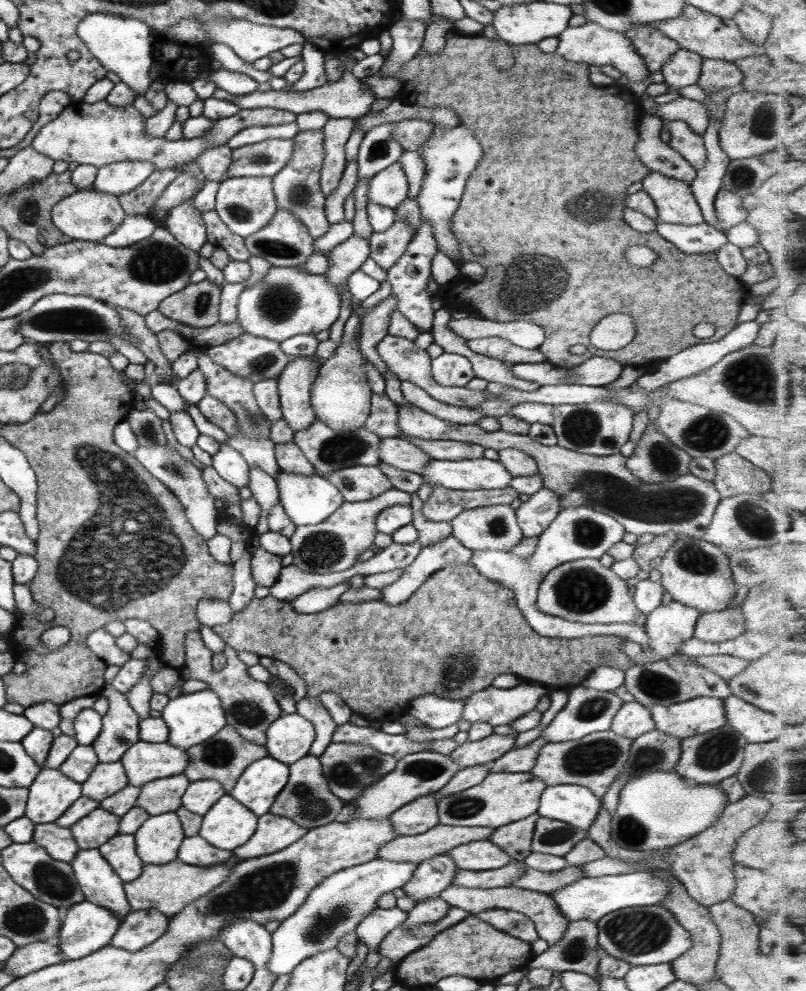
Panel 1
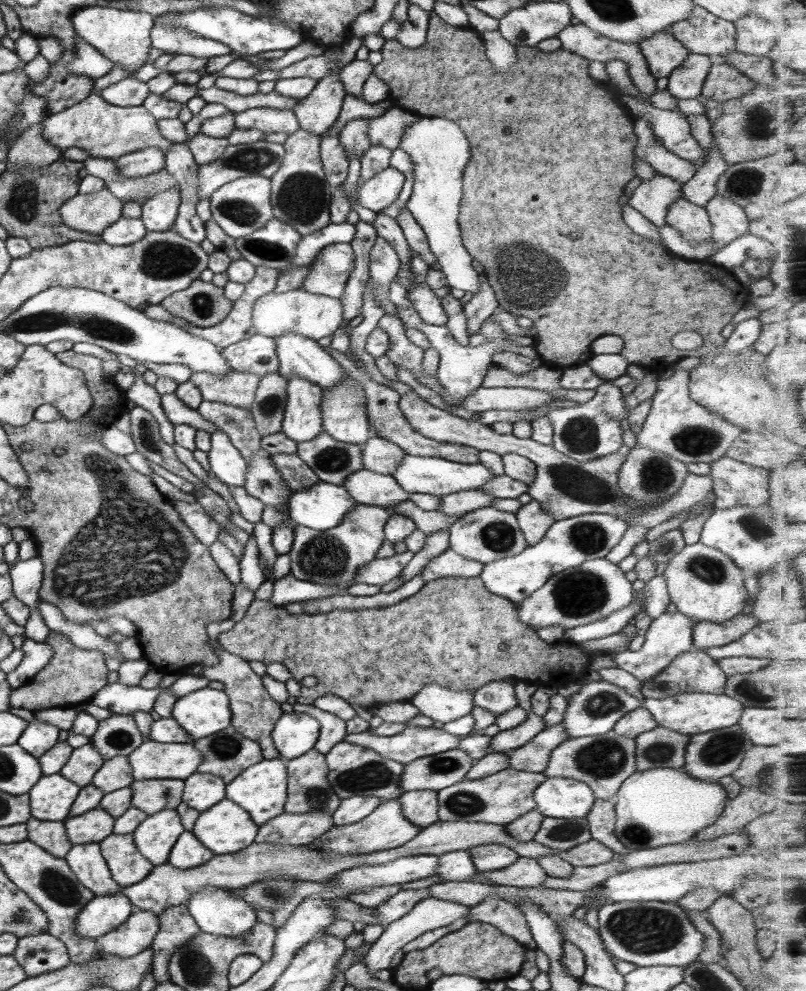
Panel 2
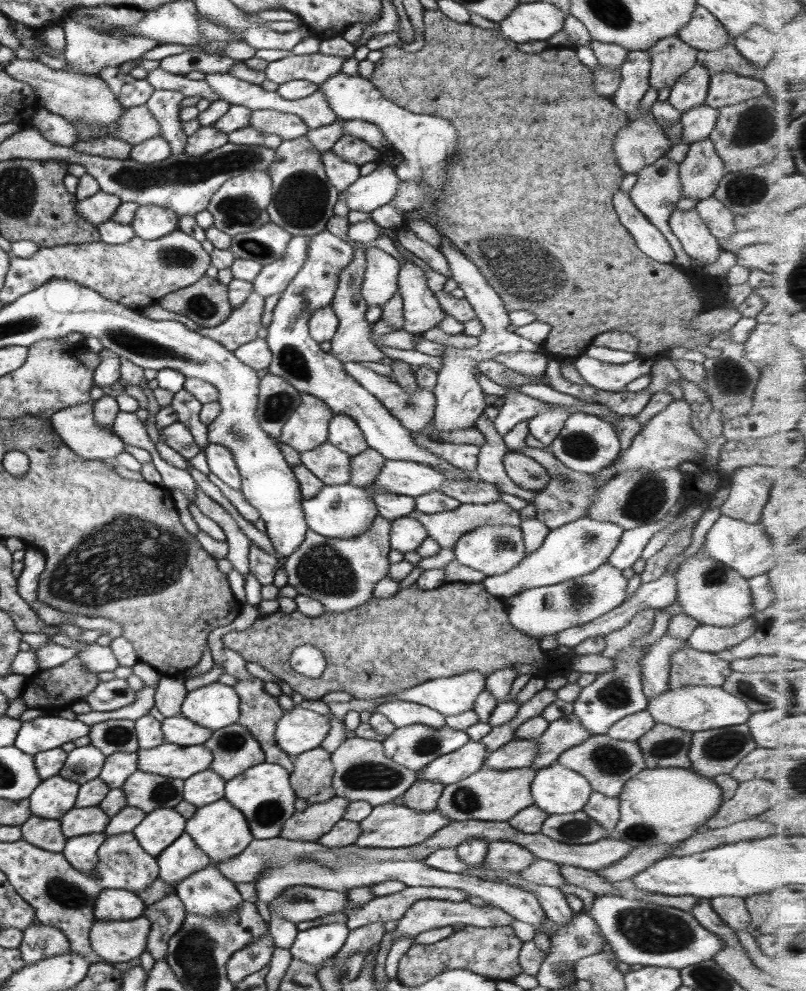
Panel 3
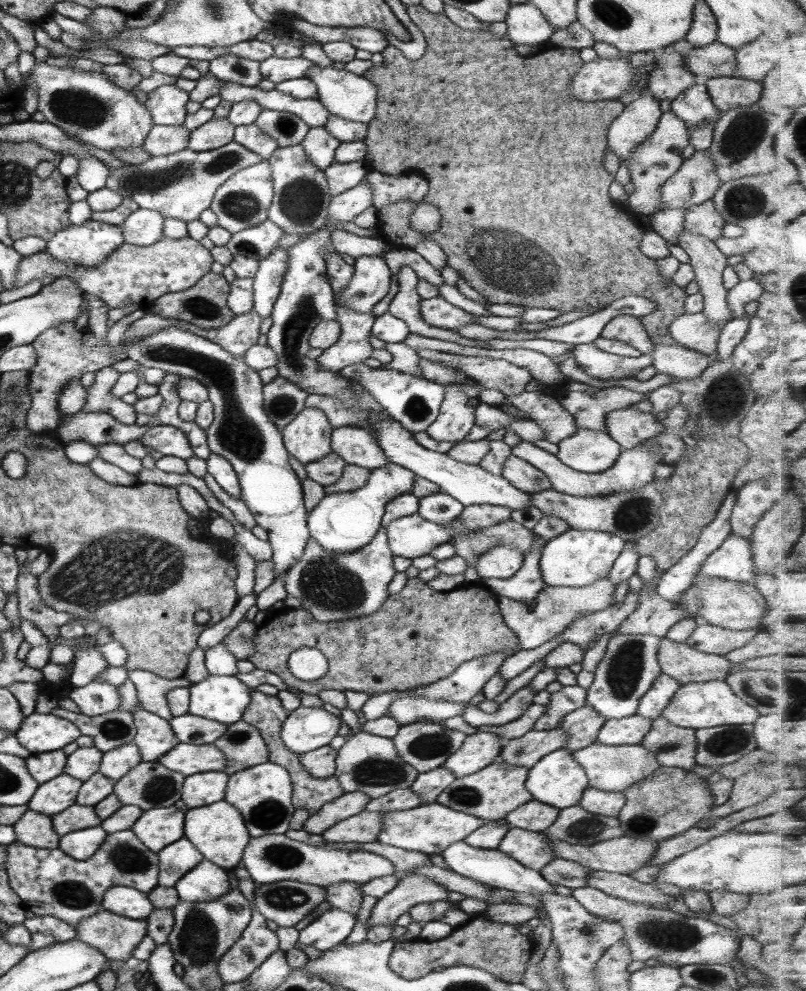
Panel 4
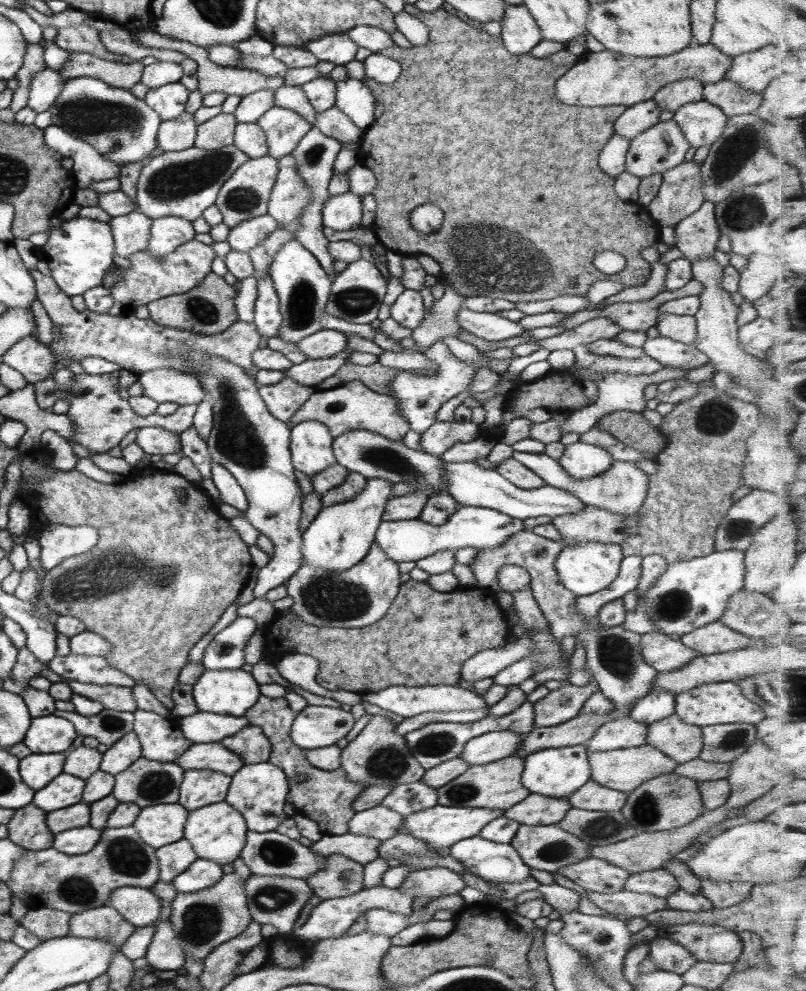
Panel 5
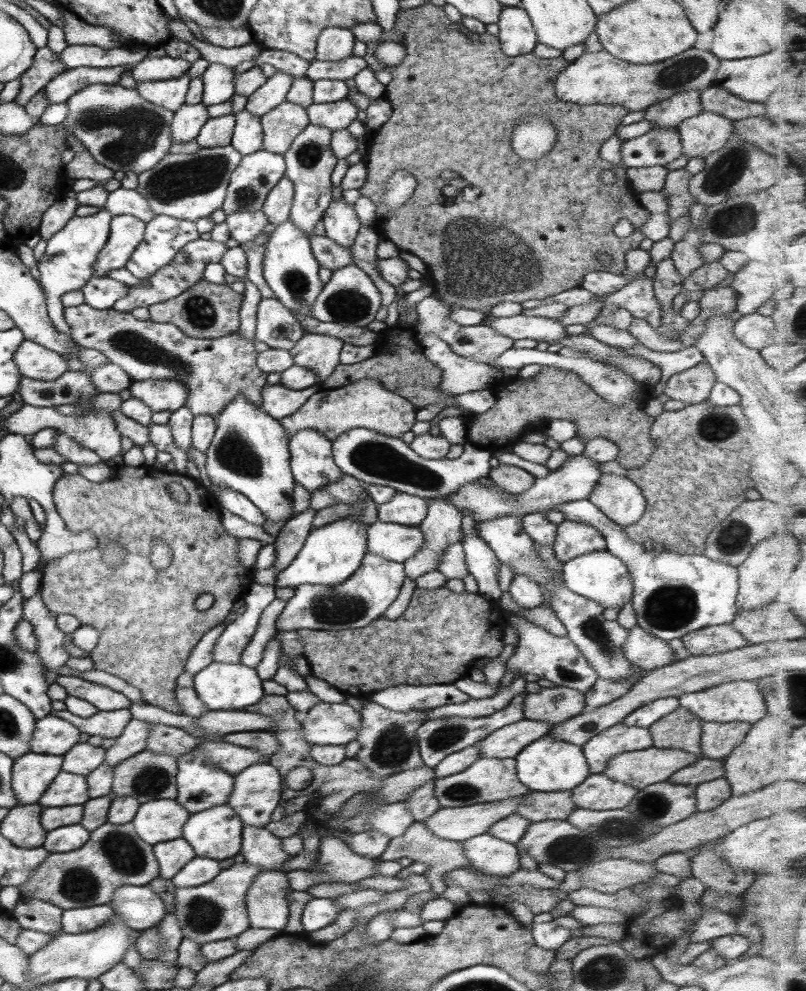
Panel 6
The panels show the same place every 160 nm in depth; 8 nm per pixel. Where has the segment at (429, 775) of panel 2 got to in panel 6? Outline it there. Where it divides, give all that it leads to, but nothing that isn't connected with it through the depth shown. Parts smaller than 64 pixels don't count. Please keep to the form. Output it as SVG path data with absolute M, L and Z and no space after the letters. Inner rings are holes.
M523 718L495 730L475 745L480 748L482 758L516 758L533 740L548 735L554 725Z

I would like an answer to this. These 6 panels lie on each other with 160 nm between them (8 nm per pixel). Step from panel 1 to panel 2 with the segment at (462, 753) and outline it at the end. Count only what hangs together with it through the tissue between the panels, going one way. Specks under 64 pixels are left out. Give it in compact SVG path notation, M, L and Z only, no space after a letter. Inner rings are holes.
M530 712L530 722L523 722L520 726L494 735L490 741L489 752L507 753L509 750L520 748L545 728L543 717Z

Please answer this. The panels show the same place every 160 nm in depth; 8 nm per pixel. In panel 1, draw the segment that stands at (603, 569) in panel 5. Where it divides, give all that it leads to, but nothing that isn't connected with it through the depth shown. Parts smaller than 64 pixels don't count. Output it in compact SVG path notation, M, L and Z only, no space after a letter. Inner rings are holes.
M587 506L563 508L548 525L548 528L538 537L536 551L532 553L532 556L524 556L524 559L522 559L512 552L484 550L482 552L473 552L472 565L484 578L500 584L506 590L512 590L517 607L522 612L526 623L534 632L544 638L572 639L613 635L626 637L628 640L646 645L650 642L650 639L646 636L645 628L636 626L634 623L582 624L563 621L558 617L540 613L536 606L538 588L550 570L554 570L556 566L566 564L566 562L582 560L582 558L599 560L610 550L610 546L622 541L625 532L626 530L621 522L595 508Z

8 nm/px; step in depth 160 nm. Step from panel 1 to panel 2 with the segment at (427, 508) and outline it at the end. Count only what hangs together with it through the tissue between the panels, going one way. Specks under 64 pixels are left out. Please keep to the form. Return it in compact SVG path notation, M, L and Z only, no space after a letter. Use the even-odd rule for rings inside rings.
M478 489L461 490L460 492L441 495L438 509L444 514L454 516L491 506L495 499L492 495Z

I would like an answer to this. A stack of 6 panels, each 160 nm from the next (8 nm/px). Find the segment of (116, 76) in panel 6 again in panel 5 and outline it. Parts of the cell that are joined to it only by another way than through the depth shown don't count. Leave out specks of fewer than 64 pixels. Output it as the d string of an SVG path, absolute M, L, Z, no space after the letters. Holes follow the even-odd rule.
M46 67L34 75L30 82L30 98L27 107L35 113L42 113L52 108L52 104L60 98L60 92L64 90L66 79L61 72Z

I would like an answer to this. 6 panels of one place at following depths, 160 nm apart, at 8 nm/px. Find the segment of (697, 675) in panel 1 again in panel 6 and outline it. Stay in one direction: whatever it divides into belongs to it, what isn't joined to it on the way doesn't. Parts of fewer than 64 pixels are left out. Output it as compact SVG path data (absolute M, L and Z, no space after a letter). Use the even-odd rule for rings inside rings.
M638 626L628 632L624 656L633 665L648 670L672 664L676 660L668 641L658 639Z

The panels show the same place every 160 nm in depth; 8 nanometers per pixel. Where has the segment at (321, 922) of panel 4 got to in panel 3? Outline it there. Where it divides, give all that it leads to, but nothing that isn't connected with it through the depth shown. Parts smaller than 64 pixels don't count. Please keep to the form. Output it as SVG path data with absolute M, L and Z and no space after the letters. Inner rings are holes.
M331 922L298 931L289 948L290 954L302 962L322 967L325 960L335 956L342 948L350 931L344 922Z

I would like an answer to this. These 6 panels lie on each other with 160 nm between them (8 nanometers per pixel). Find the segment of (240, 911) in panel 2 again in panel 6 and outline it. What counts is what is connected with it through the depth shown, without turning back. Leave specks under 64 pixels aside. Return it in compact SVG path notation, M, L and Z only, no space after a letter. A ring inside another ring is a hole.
M194 857L171 878L171 881L176 888L198 886L210 882L221 870L219 861Z

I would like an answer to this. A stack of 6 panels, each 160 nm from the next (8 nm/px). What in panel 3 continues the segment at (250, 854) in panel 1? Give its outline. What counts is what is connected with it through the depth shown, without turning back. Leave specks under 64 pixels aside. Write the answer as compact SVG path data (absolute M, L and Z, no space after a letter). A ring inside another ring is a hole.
M338 796L326 802L306 806L286 820L280 837L287 840L312 842L330 832L343 816L350 800Z

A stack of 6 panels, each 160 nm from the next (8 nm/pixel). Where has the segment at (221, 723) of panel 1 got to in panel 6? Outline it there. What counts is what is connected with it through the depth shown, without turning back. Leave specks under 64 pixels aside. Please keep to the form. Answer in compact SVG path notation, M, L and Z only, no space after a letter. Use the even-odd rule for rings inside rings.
M214 662L193 675L193 686L200 701L209 710L243 710L261 702L265 696L262 687L263 680L257 675L256 669L243 664L226 664Z

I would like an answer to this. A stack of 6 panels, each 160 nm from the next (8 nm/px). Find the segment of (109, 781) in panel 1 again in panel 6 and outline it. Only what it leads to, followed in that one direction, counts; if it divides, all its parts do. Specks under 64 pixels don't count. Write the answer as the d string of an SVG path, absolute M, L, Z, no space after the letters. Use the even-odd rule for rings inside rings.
M131 718L124 730L115 738L115 744L106 749L105 763L118 766L127 758L146 749L151 723Z

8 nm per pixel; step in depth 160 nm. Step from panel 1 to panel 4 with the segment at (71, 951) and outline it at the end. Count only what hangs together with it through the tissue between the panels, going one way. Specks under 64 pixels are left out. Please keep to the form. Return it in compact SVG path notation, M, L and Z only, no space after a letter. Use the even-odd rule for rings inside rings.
M129 886L110 887L103 896L101 906L103 910L141 921L146 920L154 910L154 905L146 893Z

